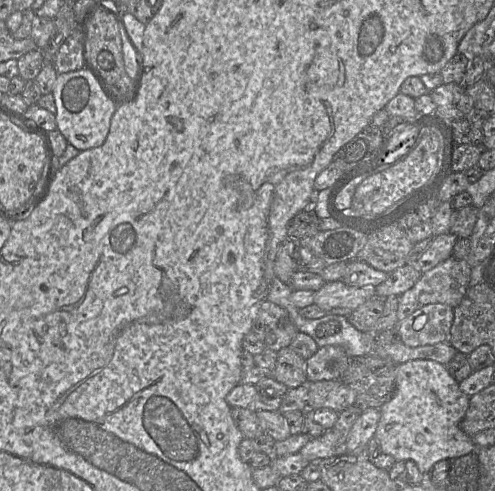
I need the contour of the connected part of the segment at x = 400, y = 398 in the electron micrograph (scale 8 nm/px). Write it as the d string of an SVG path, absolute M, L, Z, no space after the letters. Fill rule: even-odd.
M426 359L409 360L397 365L396 389L389 401L380 409L380 419L375 431L375 438L381 450L396 461L412 460L421 473L427 473L433 465L444 459L453 459L475 451L472 437L460 428L470 397L461 391L459 383L449 374L445 365Z

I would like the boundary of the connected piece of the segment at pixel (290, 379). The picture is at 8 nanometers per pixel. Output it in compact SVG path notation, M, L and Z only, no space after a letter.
M289 346L282 348L277 352L276 366L271 375L288 389L297 388L308 383L306 360Z

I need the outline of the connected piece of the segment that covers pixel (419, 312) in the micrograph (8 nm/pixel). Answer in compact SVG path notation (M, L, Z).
M431 303L422 306L399 321L396 329L400 341L409 347L446 342L453 322L453 308Z

